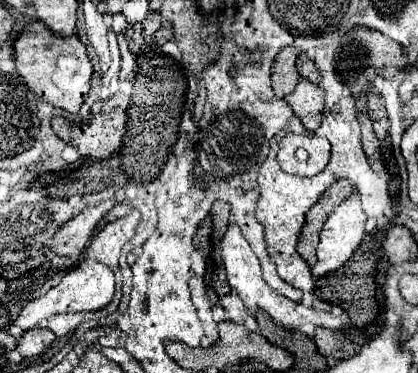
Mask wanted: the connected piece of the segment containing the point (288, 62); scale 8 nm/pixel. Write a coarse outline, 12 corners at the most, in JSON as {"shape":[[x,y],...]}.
{"shape":[[285,47],[275,59],[271,85],[279,99],[299,83],[299,51]]}

